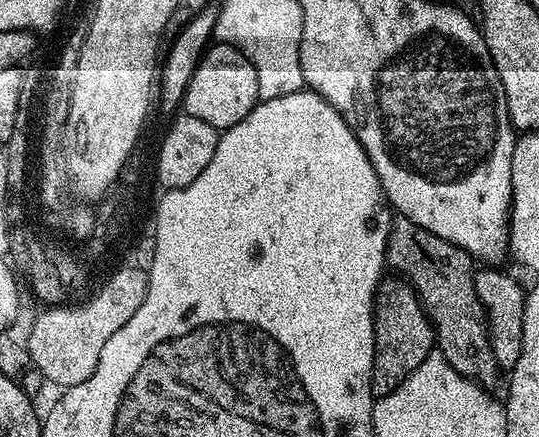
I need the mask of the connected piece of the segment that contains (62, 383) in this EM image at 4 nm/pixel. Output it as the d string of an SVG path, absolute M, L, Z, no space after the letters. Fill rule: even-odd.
M135 264L124 269L123 274L111 275L107 281L85 306L76 304L71 308L52 308L44 312L26 337L31 365L40 369L59 388L82 384L96 371L98 356L102 356L106 340L110 340L110 336L138 312L148 291L148 275Z

